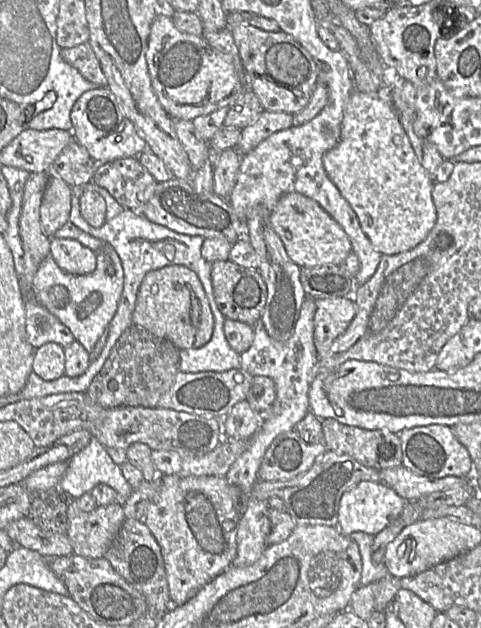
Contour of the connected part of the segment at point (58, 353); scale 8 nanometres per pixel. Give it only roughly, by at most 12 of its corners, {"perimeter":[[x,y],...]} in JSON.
{"perimeter":[[64,348],[35,349],[32,370],[44,380],[65,375]]}

